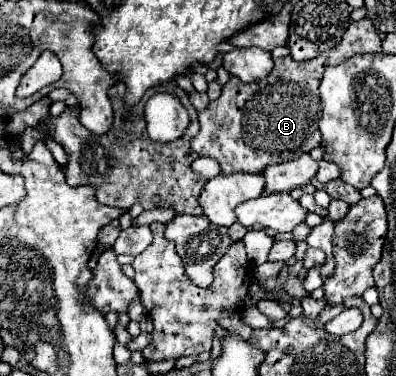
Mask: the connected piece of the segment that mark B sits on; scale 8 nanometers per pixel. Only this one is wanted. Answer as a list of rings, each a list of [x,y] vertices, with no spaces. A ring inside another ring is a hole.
[[[364,17],[362,21],[348,27],[344,39],[314,57],[312,61],[296,63],[292,57],[276,59],[274,69],[262,81],[242,83],[238,77],[222,87],[222,95],[210,101],[208,109],[198,115],[200,133],[190,141],[191,148],[200,157],[212,157],[220,163],[222,173],[262,173],[268,165],[278,165],[292,161],[310,149],[320,145],[318,121],[322,115],[318,85],[330,65],[340,65],[356,53],[380,53],[380,35],[372,21]],[[246,109],[246,133],[242,127],[242,115]]]

